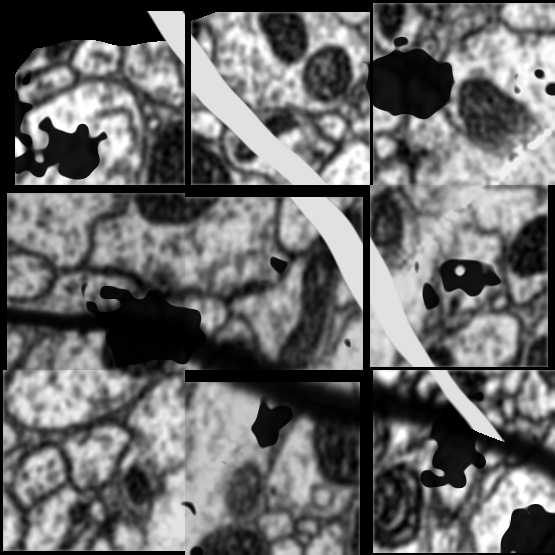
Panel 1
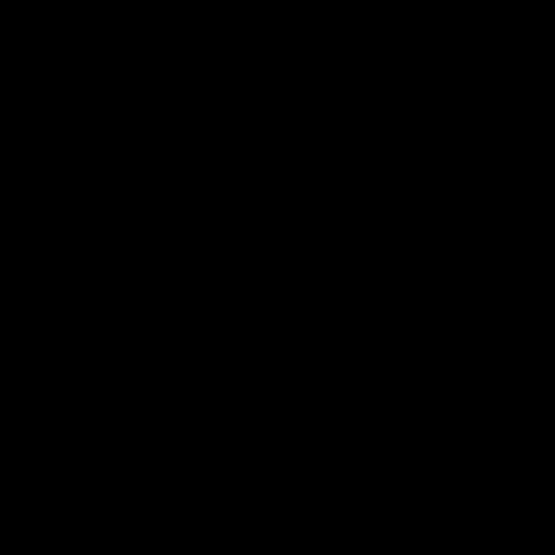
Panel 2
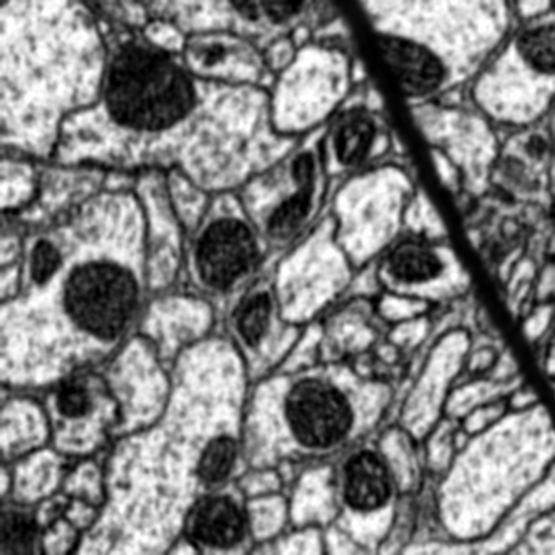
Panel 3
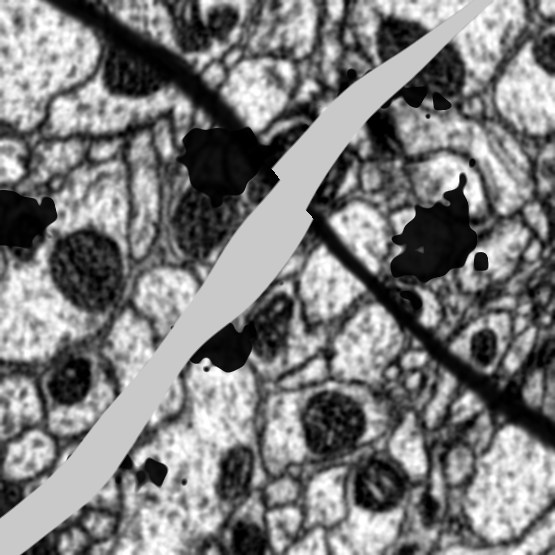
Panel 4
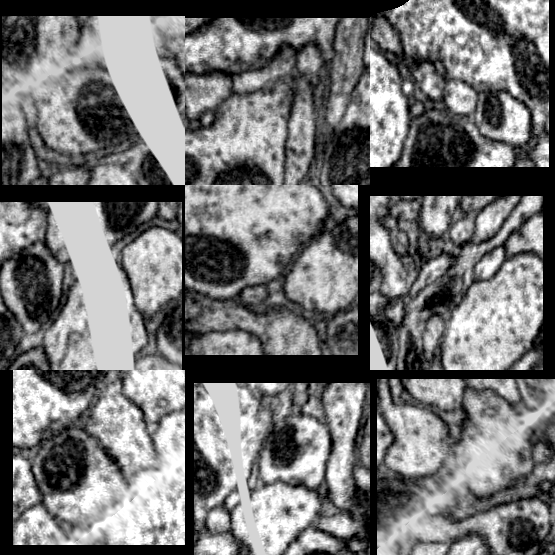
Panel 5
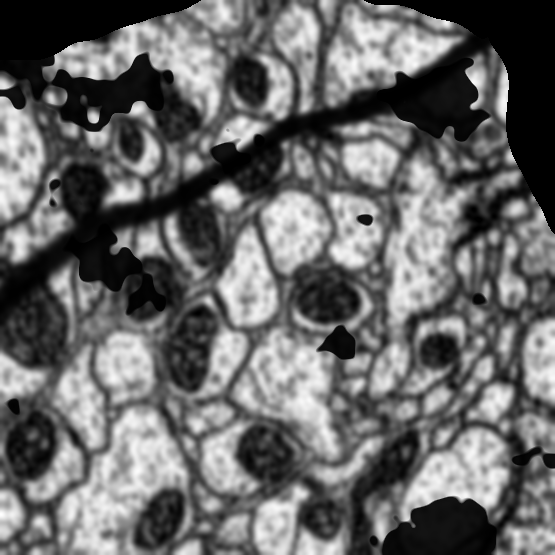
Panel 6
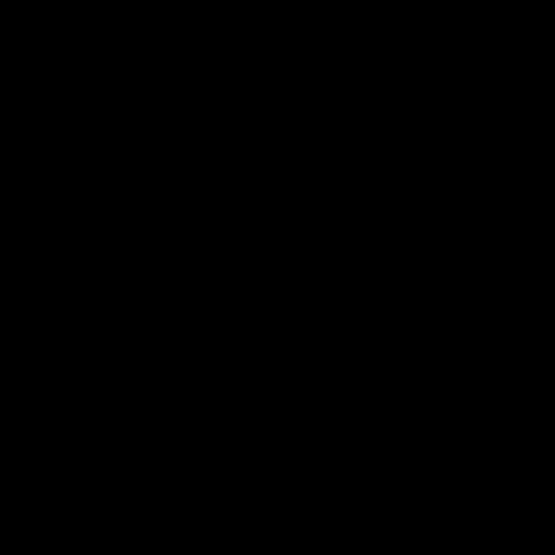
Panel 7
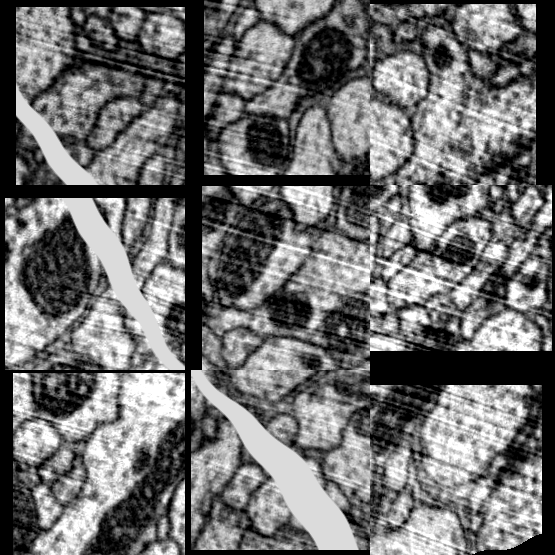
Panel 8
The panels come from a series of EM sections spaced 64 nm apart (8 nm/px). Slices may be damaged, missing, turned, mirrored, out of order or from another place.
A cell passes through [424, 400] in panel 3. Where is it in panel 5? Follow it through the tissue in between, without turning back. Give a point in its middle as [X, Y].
[440, 203]

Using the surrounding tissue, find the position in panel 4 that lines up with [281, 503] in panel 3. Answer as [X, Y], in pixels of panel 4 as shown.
[294, 512]

